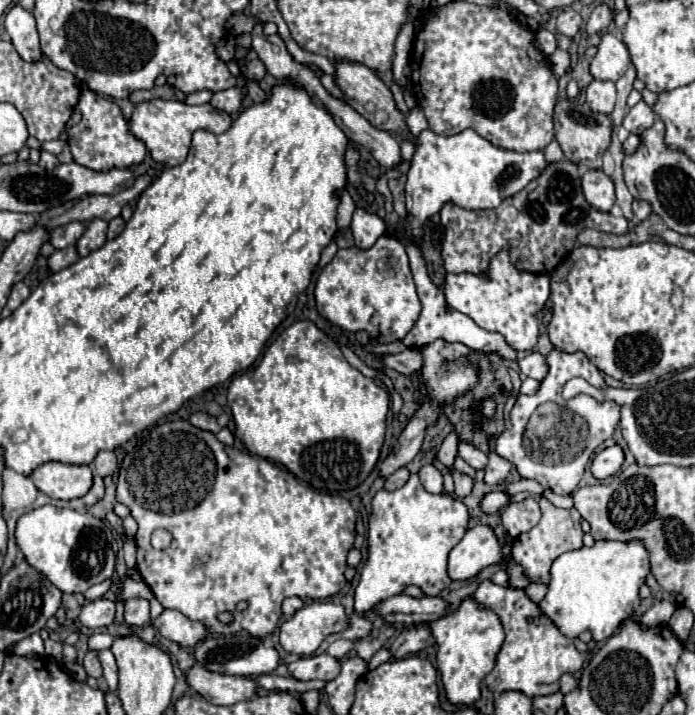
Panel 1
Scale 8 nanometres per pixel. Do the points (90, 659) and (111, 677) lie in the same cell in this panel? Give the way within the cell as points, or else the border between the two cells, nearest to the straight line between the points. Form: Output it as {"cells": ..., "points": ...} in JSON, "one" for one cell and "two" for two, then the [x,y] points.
{"cells":"two","points":[[97,651],[97,655],[103,670],[102,682]]}

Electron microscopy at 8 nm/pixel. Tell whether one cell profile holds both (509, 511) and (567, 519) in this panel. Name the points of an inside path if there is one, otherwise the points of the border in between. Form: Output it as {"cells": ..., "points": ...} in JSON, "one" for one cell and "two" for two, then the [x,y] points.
{"cells":"two","points":[[513,539],[516,539],[523,533],[529,532],[540,521],[541,508],[539,507],[538,498]]}

